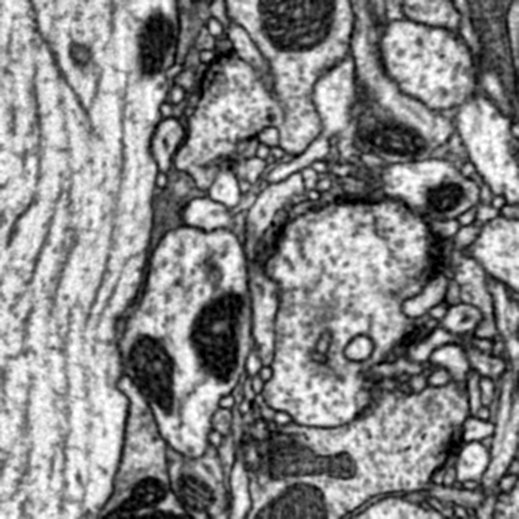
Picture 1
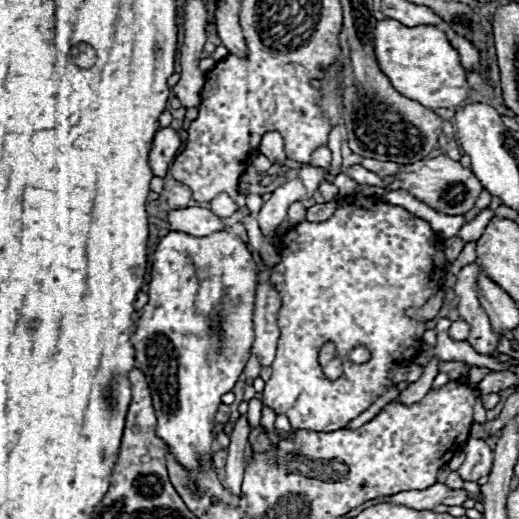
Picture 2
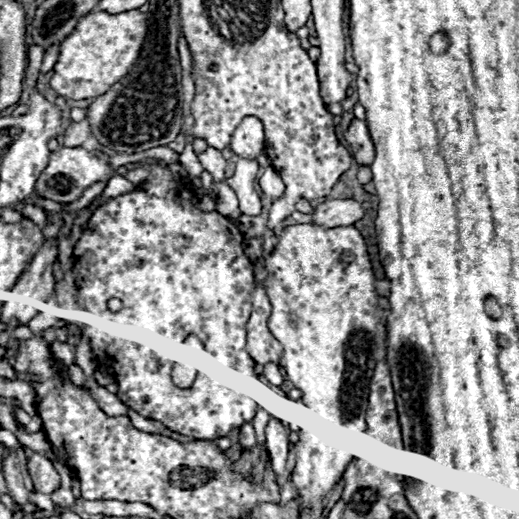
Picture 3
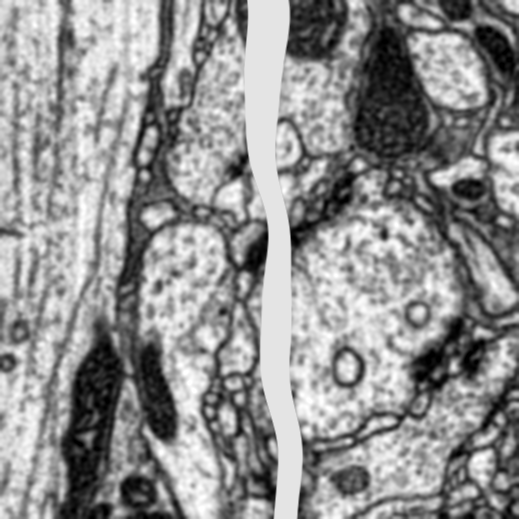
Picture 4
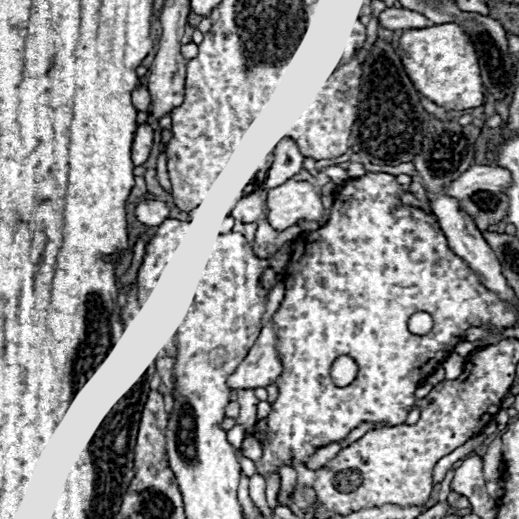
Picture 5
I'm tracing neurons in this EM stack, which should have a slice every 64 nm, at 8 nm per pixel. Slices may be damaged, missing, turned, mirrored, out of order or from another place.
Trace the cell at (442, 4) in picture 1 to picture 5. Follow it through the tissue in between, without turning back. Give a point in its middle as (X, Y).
(393, 19)

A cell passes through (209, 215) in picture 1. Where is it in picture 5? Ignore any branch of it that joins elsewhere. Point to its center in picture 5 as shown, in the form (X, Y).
(151, 214)

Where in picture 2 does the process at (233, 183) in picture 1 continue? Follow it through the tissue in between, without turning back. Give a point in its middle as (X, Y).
(224, 206)

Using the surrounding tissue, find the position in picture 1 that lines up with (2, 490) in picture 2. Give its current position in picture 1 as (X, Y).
(9, 494)

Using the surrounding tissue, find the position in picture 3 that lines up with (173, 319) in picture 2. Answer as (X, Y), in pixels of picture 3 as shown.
(348, 311)

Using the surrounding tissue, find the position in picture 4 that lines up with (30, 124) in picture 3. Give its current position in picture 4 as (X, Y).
(502, 135)

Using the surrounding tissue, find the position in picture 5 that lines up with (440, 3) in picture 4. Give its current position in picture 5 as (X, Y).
(427, 0)

